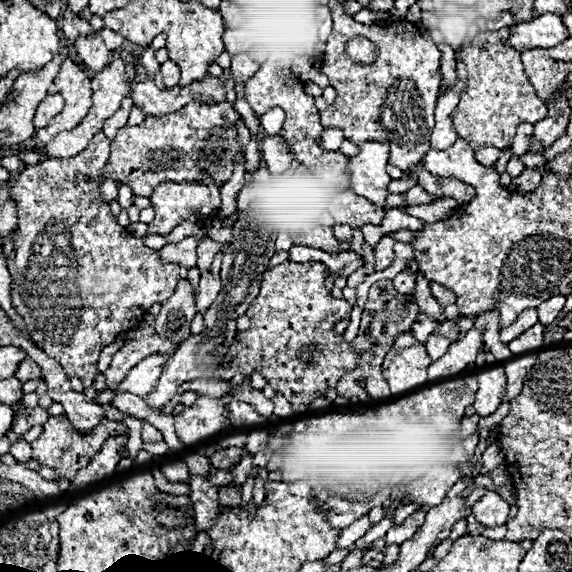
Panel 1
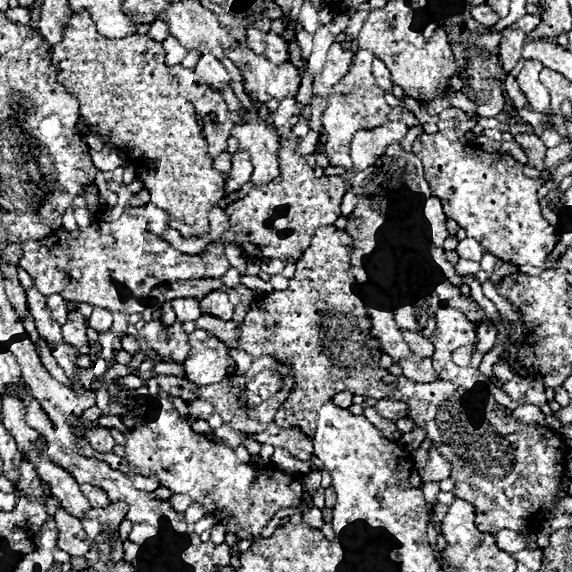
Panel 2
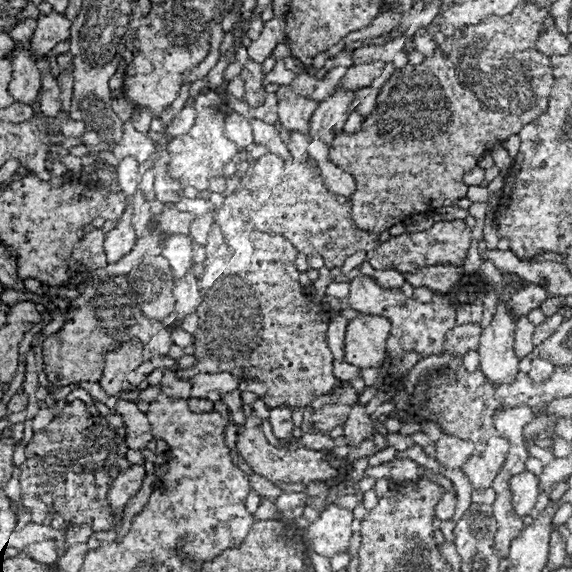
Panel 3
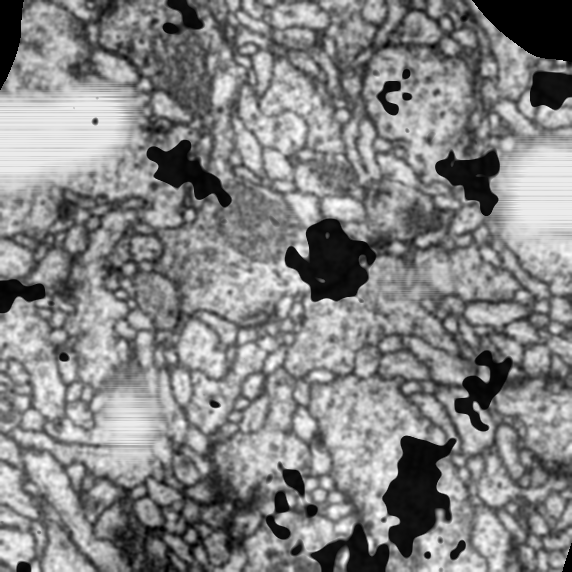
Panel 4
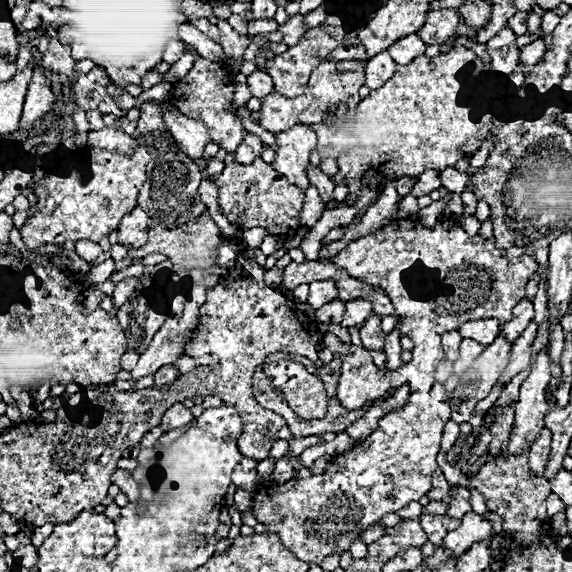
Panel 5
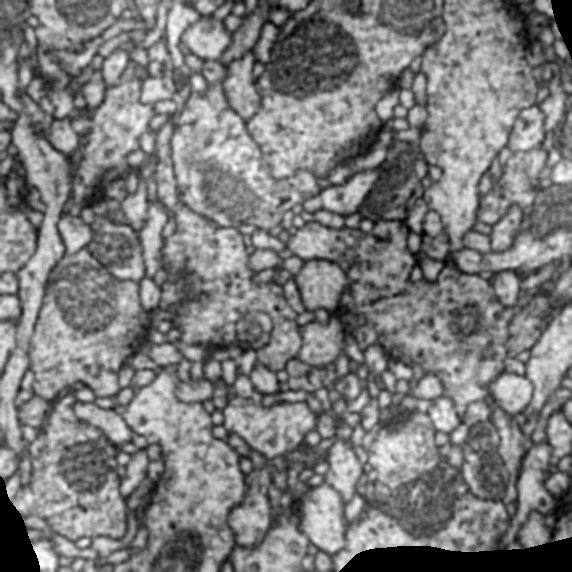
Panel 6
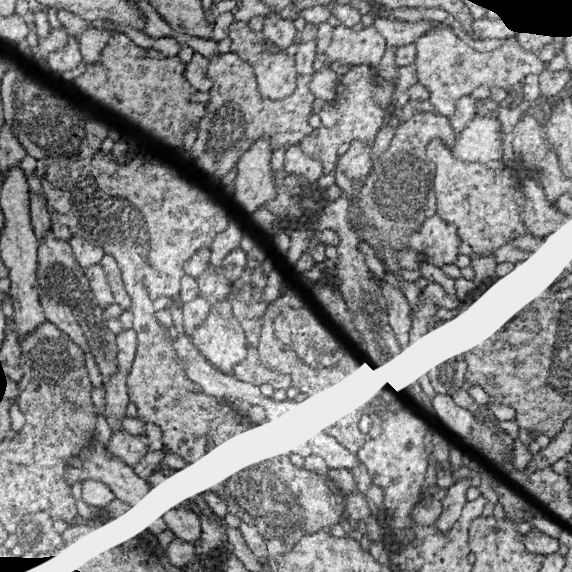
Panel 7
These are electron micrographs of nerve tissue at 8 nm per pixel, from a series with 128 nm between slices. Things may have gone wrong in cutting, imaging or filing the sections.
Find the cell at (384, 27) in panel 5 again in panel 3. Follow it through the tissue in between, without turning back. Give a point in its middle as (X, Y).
(330, 116)

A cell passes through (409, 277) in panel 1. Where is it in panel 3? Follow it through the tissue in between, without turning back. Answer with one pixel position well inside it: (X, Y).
(338, 328)

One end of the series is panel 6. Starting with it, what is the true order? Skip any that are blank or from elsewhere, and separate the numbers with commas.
6, 3, 4, 2, 5, 7, 1

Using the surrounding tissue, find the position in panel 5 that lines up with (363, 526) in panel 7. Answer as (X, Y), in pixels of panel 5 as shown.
(228, 529)

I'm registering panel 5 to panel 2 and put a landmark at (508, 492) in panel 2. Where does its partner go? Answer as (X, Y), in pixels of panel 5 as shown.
(43, 492)

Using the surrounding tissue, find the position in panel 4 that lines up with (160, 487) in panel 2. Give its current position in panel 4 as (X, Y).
(62, 367)

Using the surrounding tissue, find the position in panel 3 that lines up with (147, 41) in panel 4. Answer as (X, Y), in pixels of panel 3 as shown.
(87, 477)

